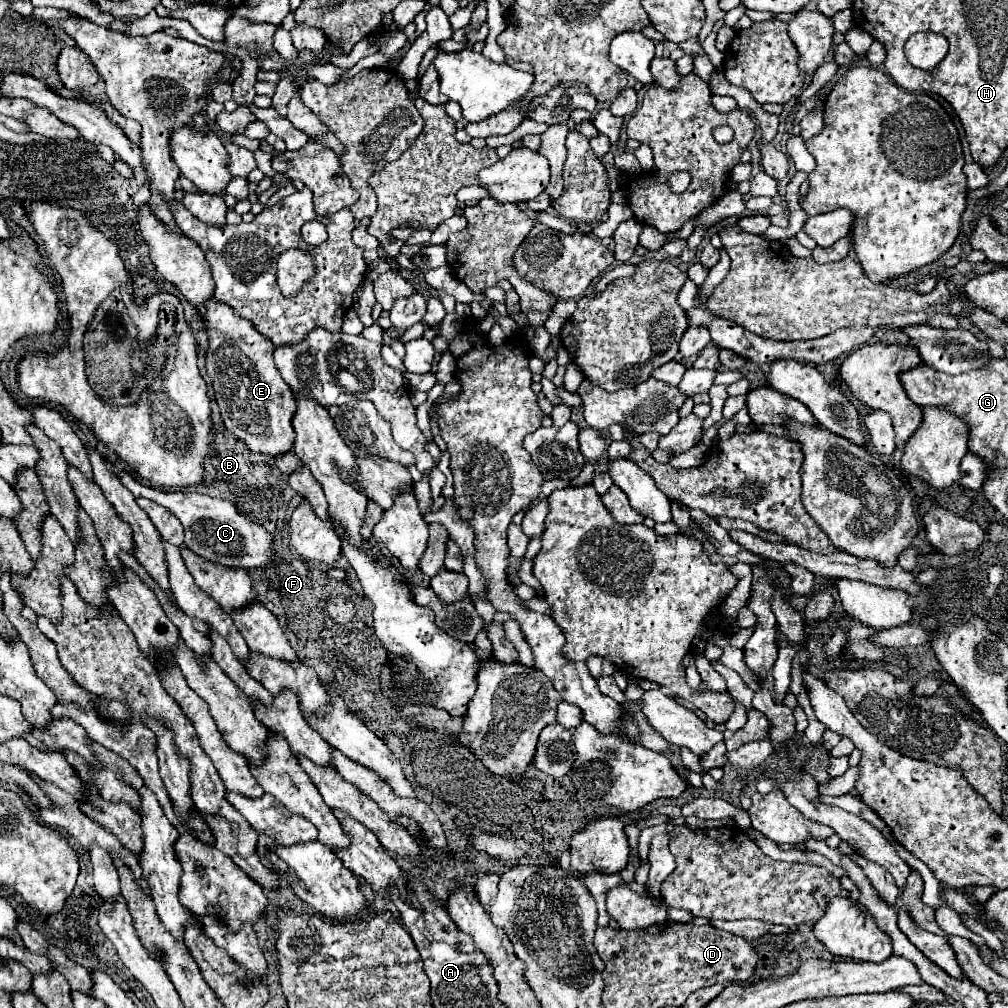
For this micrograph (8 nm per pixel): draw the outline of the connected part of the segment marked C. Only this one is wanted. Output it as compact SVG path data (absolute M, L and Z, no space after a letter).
M114 464L112 470L116 472L120 482L134 496L144 496L148 500L154 500L156 504L166 506L174 516L180 518L180 524L184 526L184 544L192 552L196 552L198 556L202 556L206 560L212 558L212 562L218 562L222 566L243 568L245 570L264 567L274 560L274 536L270 532L266 532L260 524L254 524L248 518L240 516L230 502L220 500L220 498L210 498L210 496L190 492L190 490L164 492L164 490L144 486L138 480L134 480L124 470L122 464Z

